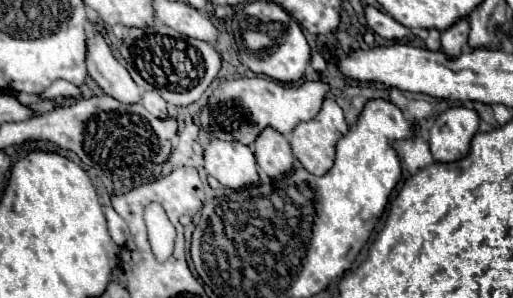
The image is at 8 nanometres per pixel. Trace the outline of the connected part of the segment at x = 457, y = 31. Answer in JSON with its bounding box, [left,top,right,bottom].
[442,18,470,58]

